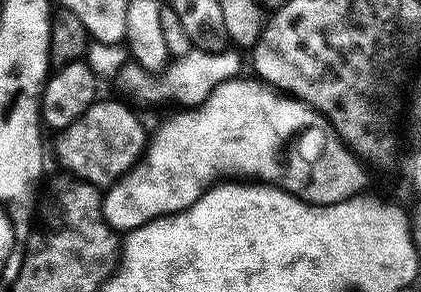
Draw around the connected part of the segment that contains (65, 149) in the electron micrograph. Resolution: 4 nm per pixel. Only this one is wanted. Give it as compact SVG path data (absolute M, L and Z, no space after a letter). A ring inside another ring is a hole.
M96 99L76 120L70 121L67 128L59 136L55 144L55 152L59 160L64 164L70 175L76 176L78 180L89 182L94 188L107 190L117 183L127 172L129 172L140 159L145 148L145 136L139 132L127 132L127 124L133 123L135 116L119 100Z

